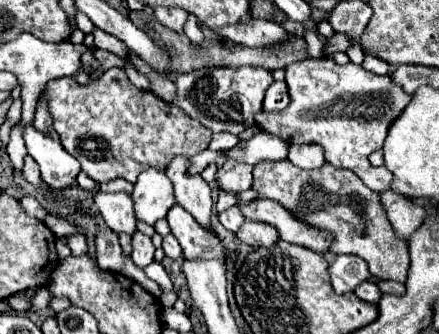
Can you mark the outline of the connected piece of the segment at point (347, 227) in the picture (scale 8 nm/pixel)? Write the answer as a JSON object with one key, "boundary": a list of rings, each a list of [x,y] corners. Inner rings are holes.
{"boundary":[[[289,158],[261,162],[253,168],[253,190],[259,194],[259,198],[271,198],[289,208],[289,212],[299,216],[301,222],[331,234],[331,256],[357,254],[369,264],[369,272],[373,276],[397,282],[407,280],[411,264],[407,244],[395,236],[393,226],[387,220],[387,212],[381,204],[381,196],[367,188],[355,172],[335,168],[329,162],[317,170],[301,170]]]}

